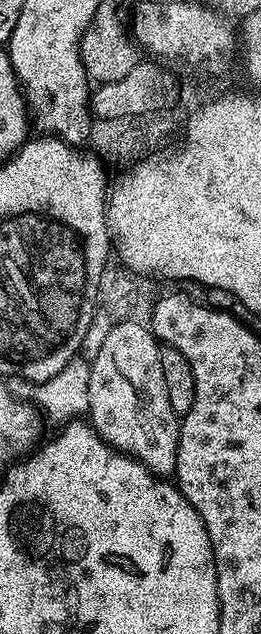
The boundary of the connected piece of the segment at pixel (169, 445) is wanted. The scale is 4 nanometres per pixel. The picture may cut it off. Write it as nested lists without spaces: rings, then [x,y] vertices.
[[[112,324],[98,356],[90,362],[86,387],[89,421],[105,443],[132,456],[155,475],[167,477],[176,470],[180,420],[167,400],[160,342],[146,324]]]

